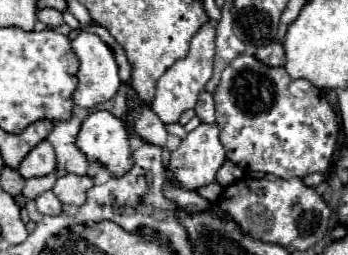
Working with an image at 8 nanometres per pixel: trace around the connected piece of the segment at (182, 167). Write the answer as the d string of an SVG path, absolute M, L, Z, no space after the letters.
M200 124L172 152L170 170L186 190L196 190L216 180L216 170L226 160L216 124Z

